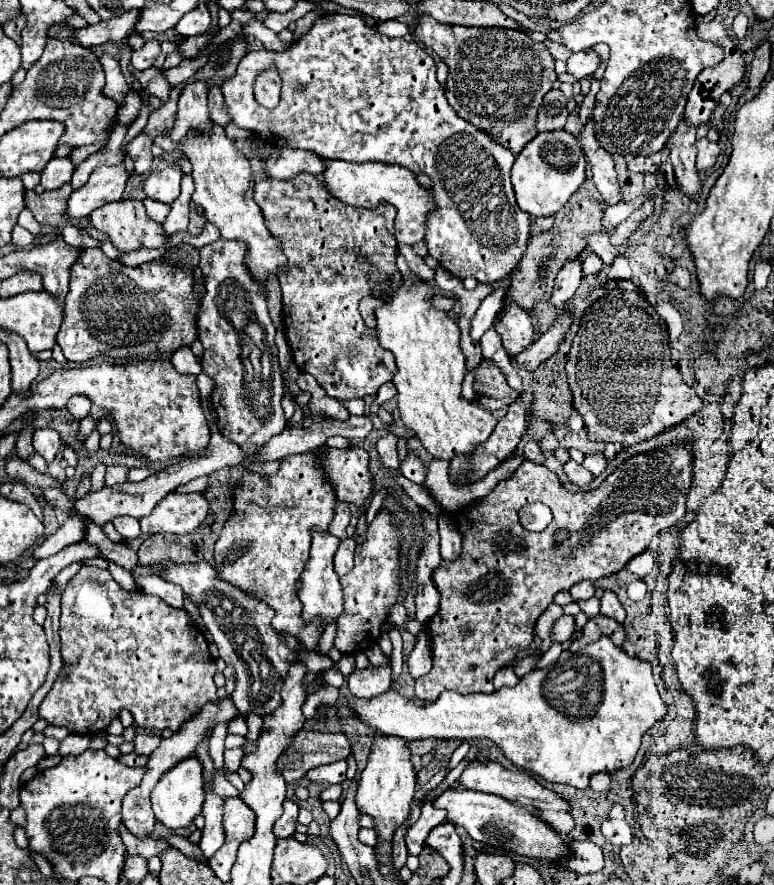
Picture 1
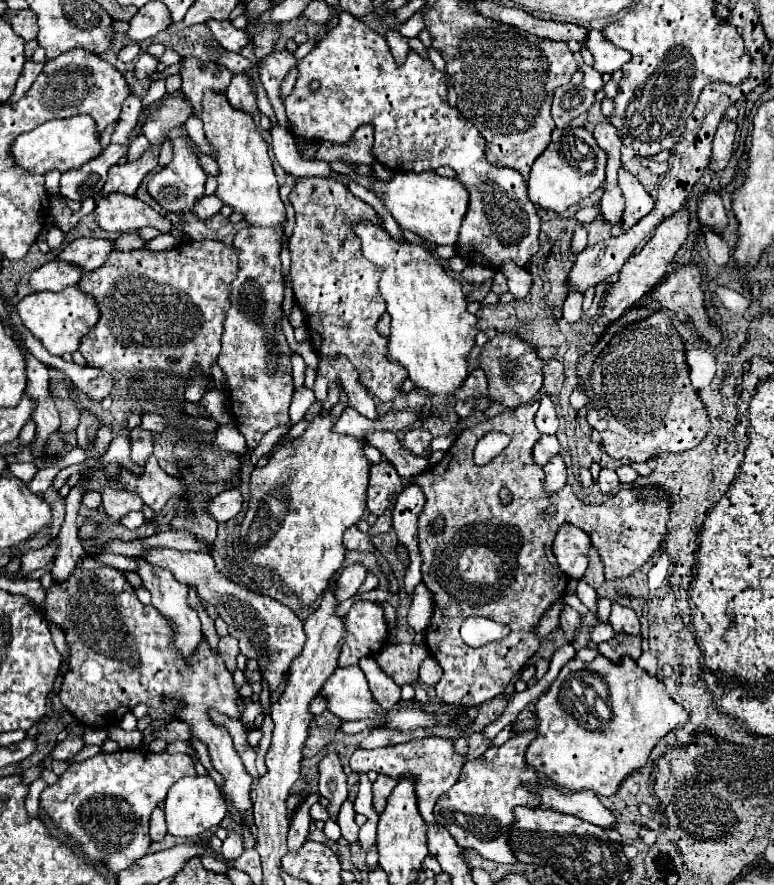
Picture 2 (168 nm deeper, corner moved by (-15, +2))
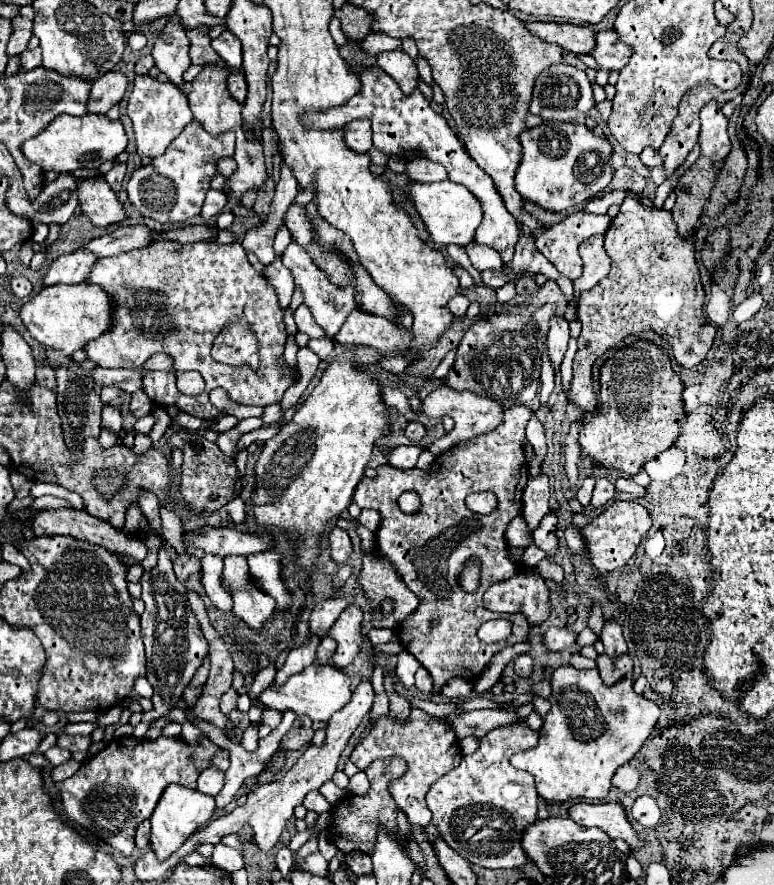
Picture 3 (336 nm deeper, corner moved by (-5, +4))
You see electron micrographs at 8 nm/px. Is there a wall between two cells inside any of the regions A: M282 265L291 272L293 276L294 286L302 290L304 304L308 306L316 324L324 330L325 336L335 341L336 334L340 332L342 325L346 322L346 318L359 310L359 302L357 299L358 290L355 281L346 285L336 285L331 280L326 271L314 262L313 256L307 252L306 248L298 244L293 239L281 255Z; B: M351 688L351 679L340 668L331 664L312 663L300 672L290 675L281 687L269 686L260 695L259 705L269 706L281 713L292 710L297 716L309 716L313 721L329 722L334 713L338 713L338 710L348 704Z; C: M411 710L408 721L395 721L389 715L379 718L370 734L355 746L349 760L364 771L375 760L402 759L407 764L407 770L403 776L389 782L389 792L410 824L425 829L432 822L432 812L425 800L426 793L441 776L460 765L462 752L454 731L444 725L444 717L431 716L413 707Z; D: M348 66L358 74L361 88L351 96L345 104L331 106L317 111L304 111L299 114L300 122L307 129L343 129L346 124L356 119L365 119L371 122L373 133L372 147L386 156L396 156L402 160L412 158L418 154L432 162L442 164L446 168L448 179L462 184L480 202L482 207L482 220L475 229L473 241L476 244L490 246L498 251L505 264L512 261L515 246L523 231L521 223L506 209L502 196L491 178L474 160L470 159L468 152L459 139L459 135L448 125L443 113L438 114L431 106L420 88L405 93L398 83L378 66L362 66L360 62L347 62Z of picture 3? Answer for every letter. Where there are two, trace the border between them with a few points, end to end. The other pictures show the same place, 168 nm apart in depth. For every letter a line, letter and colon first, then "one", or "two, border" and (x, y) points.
A: one
B: one
C: one
D: one

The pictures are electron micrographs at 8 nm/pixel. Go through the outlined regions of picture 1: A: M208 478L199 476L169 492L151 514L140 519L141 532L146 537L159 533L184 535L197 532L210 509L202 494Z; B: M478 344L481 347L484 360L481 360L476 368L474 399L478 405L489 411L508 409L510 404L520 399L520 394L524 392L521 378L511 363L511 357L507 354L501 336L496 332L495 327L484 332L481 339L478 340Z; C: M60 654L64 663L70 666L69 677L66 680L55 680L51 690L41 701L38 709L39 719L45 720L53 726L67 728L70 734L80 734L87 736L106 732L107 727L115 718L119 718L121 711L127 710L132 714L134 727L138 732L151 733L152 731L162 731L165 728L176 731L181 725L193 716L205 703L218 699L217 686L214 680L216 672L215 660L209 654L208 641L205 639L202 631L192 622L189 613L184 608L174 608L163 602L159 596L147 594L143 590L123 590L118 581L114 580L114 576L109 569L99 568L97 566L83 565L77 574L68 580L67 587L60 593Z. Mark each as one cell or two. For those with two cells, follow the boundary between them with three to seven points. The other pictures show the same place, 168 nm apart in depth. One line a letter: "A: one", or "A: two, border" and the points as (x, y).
A: two, border (175, 491), (179, 493), (198, 492), (201, 494)
B: two, border (484, 359), (490, 359), (500, 369), (506, 380), (520, 393)
C: one

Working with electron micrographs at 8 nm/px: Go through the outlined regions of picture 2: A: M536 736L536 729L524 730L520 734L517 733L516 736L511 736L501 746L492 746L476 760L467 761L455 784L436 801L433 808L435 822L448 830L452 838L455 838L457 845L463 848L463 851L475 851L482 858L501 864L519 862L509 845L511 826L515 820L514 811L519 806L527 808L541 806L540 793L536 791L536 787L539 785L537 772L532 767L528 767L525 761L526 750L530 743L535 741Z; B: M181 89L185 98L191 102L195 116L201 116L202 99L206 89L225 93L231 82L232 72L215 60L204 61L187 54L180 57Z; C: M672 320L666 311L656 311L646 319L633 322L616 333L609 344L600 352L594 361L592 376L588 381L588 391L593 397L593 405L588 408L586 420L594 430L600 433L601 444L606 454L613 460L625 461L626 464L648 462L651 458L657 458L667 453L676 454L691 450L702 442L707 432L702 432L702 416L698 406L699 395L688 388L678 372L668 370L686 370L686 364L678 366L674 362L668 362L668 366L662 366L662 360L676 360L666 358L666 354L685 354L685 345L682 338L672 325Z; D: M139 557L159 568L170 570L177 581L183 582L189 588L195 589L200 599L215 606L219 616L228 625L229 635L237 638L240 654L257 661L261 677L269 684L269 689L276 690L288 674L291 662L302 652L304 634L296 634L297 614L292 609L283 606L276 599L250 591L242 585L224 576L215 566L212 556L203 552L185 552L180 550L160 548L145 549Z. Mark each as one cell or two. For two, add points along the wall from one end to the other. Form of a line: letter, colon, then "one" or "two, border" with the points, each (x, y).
A: one
B: one
C: one
D: one

